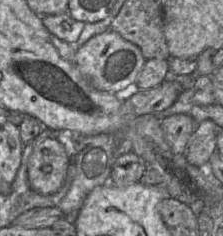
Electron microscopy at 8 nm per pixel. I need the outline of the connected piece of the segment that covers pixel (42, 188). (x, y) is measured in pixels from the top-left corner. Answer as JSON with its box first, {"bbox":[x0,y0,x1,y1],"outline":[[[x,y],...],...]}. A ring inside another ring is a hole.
{"bbox":[28,137,69,195],"outline":[[[56,137],[46,138],[35,146],[28,161],[28,181],[31,188],[43,195],[58,191],[63,185],[69,156]]]}

